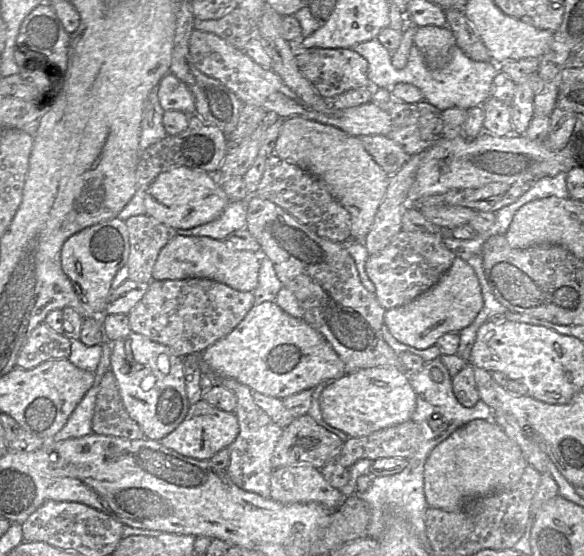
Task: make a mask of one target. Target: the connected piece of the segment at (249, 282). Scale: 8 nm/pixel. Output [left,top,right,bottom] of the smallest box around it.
[153,235,261,292]

